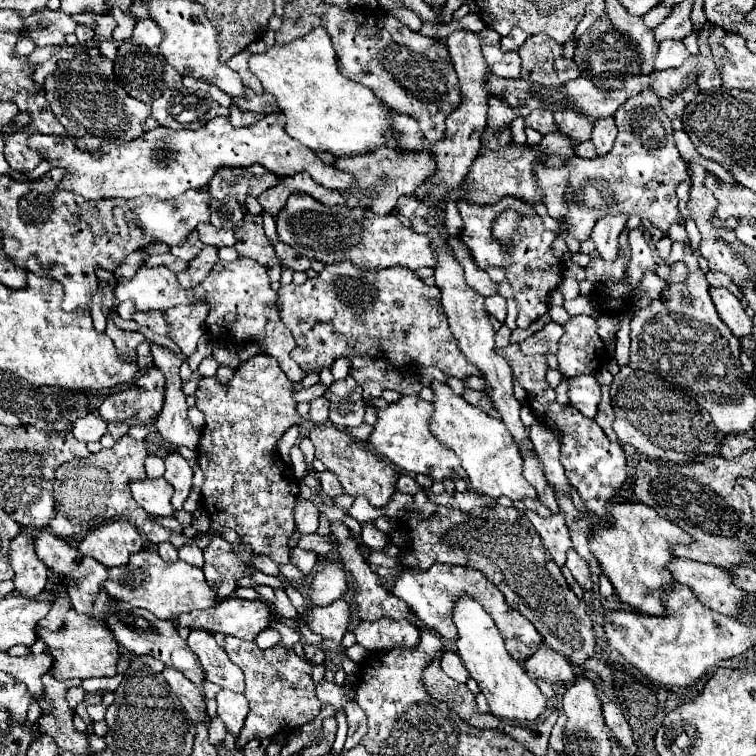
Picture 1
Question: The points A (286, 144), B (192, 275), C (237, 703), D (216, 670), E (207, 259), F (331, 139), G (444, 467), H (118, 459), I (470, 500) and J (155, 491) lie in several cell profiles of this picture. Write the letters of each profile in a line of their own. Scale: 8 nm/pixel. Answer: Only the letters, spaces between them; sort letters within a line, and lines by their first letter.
A
B E
C
D
F
G
H
I
J

